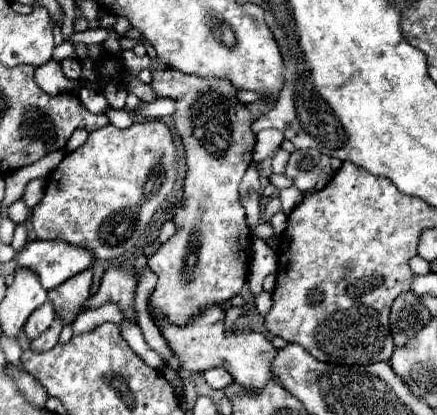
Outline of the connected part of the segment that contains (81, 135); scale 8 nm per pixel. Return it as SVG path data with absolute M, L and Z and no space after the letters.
M77 129L73 135L71 135L71 139L69 139L69 143L67 143L67 153L71 153L71 151L75 151L77 147L81 147L83 143L85 143L85 139L87 139L87 131L85 129Z

